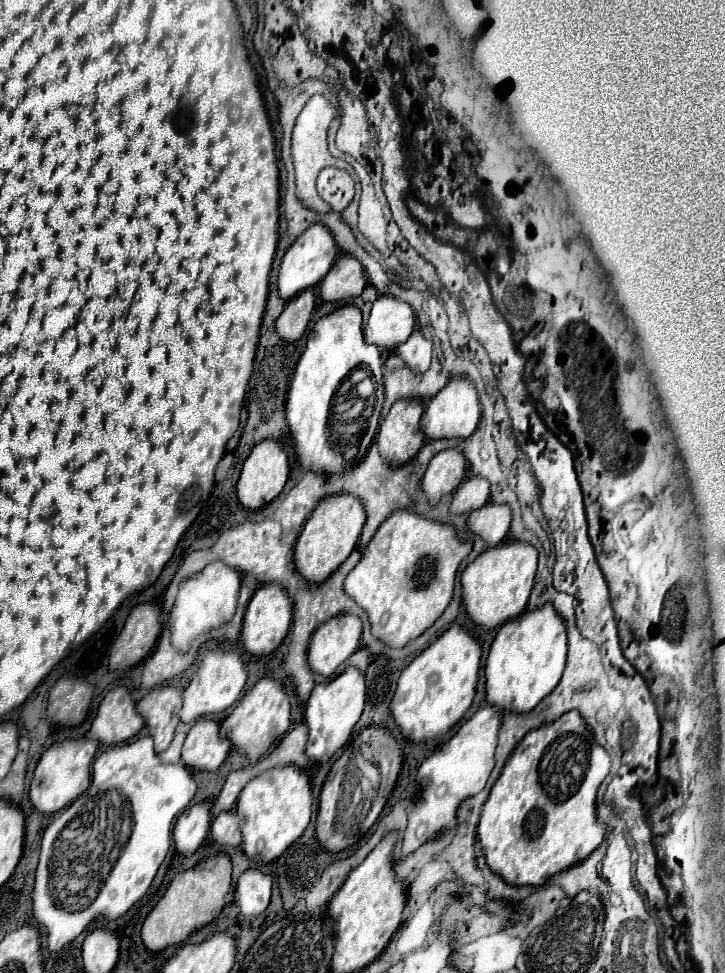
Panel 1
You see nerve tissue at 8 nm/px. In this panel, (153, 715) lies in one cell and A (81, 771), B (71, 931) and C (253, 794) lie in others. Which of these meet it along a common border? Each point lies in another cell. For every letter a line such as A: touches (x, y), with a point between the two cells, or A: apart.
A: apart
B: touches (152, 744)
C: apart

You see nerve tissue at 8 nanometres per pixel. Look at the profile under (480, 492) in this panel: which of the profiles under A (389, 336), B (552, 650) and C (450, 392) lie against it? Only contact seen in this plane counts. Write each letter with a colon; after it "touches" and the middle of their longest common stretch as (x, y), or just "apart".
A: apart
B: apart
C: apart

